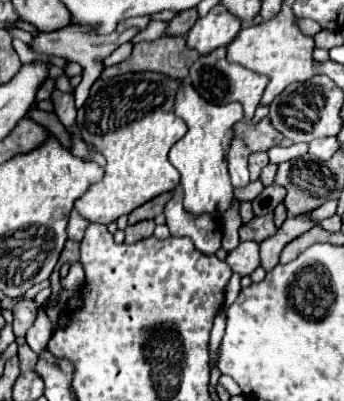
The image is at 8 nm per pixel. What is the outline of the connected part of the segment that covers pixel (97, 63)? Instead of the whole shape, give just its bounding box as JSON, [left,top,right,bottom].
[31,16,149,108]

